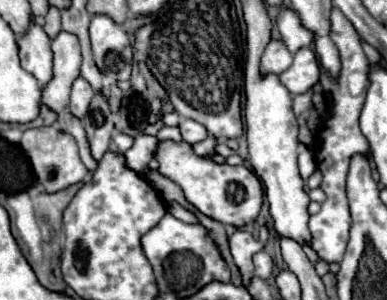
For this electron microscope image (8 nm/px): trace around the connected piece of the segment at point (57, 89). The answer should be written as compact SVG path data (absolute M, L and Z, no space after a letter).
M62 31L52 41L52 53L54 53L54 71L50 83L44 85L42 89L40 103L52 109L54 113L62 113L68 107L72 83L80 77L82 55L78 37Z

